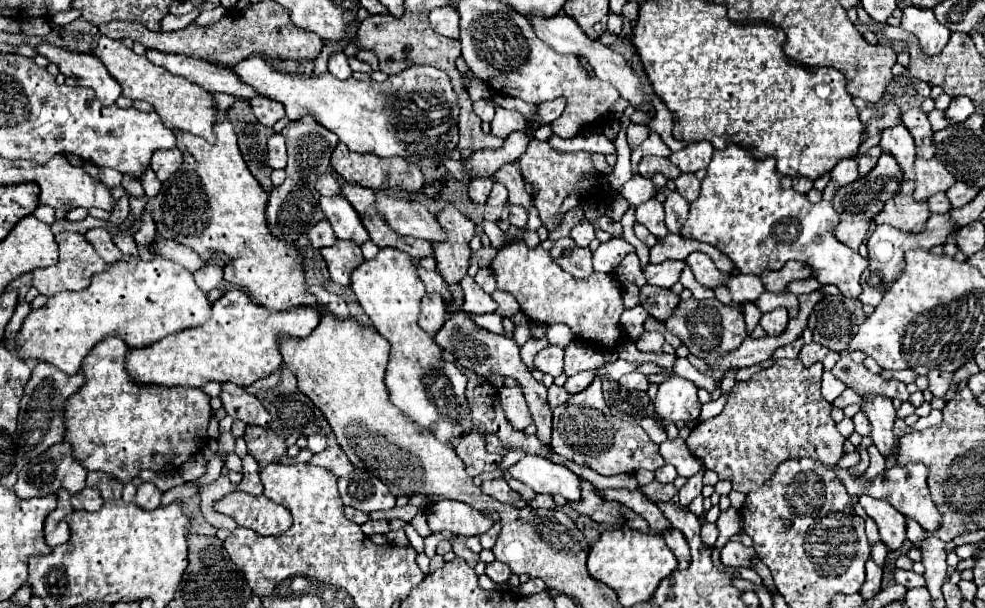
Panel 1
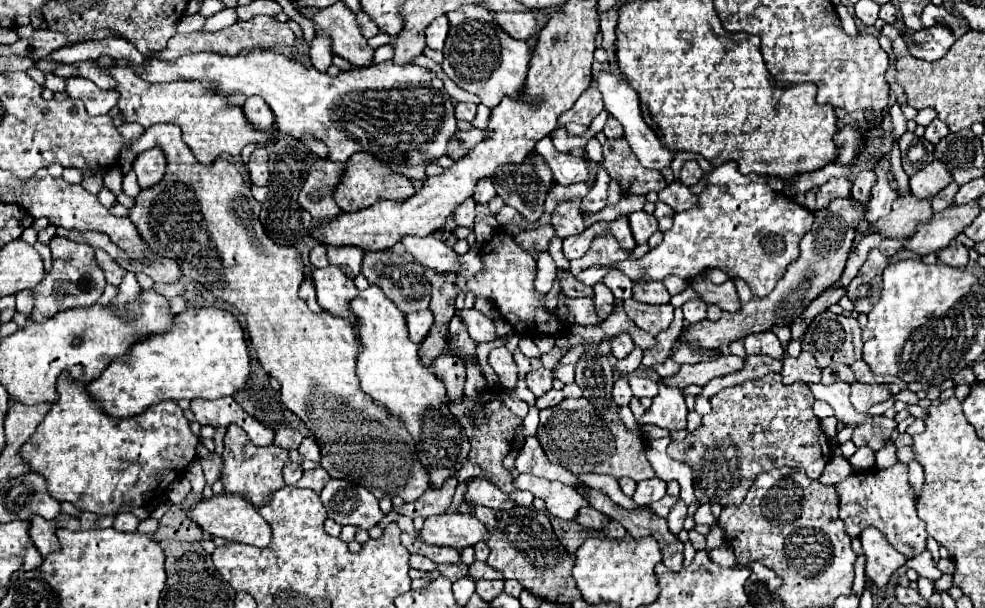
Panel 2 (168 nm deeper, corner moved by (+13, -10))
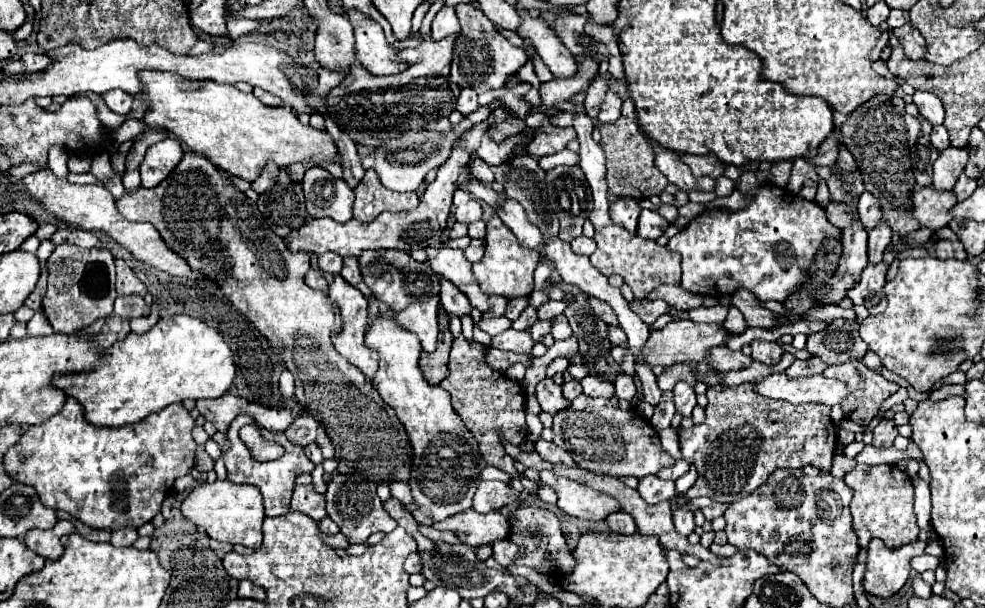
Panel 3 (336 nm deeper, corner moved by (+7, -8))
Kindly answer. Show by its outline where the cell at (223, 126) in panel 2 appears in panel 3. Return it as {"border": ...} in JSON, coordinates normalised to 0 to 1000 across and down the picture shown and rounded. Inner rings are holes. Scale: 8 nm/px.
{"border":[[[144,117],[142,133],[144,133],[144,153],[140,153],[140,163],[152,173],[152,179],[146,183],[144,199],[150,209],[173,215],[191,245],[195,245],[201,255],[207,255],[225,281],[234,281],[234,288],[246,291],[250,298],[258,298],[264,288],[270,265],[278,265],[282,275],[288,275],[311,262],[317,262],[321,271],[325,271],[331,262],[343,262],[341,238],[331,215],[319,212],[315,206],[307,206],[294,176],[266,173],[256,153],[248,153],[240,140],[221,140],[219,133],[199,137],[199,133],[189,133],[179,120],[160,120],[160,117],[158,120]]]}

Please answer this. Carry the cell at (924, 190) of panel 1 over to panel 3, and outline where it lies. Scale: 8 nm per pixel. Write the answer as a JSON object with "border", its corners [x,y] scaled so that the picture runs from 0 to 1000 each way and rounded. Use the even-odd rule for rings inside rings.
{"border":[[[962,242],[954,252],[954,258],[948,265],[948,291],[946,291],[946,308],[952,314],[966,314],[969,301],[979,281],[979,271],[983,265],[983,248],[981,245],[971,245]]]}

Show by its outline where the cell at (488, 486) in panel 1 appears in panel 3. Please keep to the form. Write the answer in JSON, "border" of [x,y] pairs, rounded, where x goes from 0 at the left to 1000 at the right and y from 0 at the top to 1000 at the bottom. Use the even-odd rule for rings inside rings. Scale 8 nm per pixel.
{"border":[[[487,791],[485,804],[481,811],[481,837],[485,844],[497,844],[506,840],[512,831],[524,827],[528,821],[528,811],[522,808],[516,794],[510,791]]]}

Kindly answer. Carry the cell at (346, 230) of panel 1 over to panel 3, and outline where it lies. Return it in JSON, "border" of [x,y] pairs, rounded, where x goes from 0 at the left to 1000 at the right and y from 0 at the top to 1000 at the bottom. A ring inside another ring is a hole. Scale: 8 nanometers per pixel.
{"border":[[[351,423],[351,426],[349,426],[349,442],[345,446],[345,452],[347,452],[355,469],[359,469],[361,475],[365,475],[365,479],[370,482],[370,488],[376,488],[376,475],[374,475],[372,465],[368,462],[368,449],[365,449],[363,426],[361,426],[361,423]]]}

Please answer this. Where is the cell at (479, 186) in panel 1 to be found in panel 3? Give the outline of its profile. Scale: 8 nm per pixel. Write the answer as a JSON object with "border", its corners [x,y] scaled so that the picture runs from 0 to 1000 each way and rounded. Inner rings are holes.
{"border":[[[465,311],[461,317],[461,354],[463,354],[463,363],[473,367],[473,370],[487,363],[489,360],[489,337],[475,314]]]}

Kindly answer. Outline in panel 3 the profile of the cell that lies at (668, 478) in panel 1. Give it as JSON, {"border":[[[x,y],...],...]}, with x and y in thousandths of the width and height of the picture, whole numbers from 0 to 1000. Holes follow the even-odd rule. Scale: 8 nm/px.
{"border":[[[658,781],[650,788],[648,811],[656,827],[670,827],[670,824],[682,824],[686,814],[682,791],[672,791],[666,781]]]}

